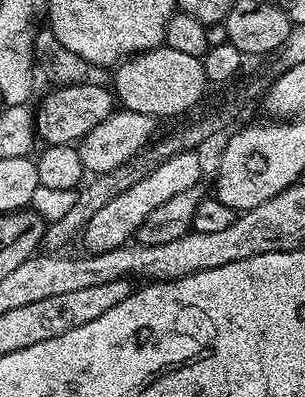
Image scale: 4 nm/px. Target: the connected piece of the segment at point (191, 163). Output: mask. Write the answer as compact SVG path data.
M195 151L178 153L167 159L165 163L153 167L149 175L137 179L133 187L121 191L117 199L109 199L109 203L105 203L105 207L101 207L101 211L97 211L97 215L93 215L93 219L89 219L89 223L81 230L81 242L83 241L84 247L87 248L84 250L88 254L104 253L128 244L141 227L141 223L145 223L146 217L157 206L168 199L173 199L173 195L178 195L179 192L186 191L187 188L198 185L204 180L202 178L203 161L198 157L199 155Z

